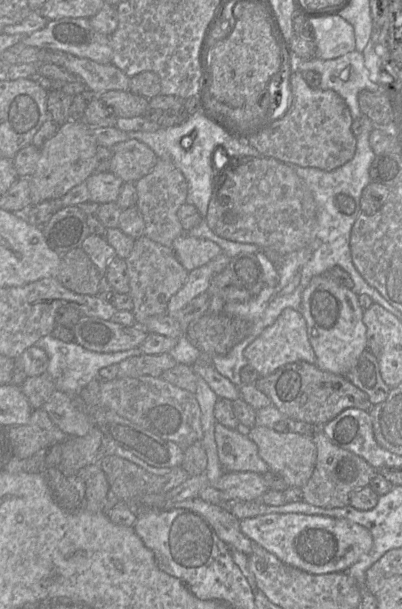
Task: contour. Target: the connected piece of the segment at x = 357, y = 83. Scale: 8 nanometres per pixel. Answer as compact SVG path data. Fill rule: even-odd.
M356 50L335 59L301 60L297 71L318 73L321 76L320 89L337 92L348 105L353 119L363 114L358 104L360 91L380 90L380 85L370 79L363 52Z

